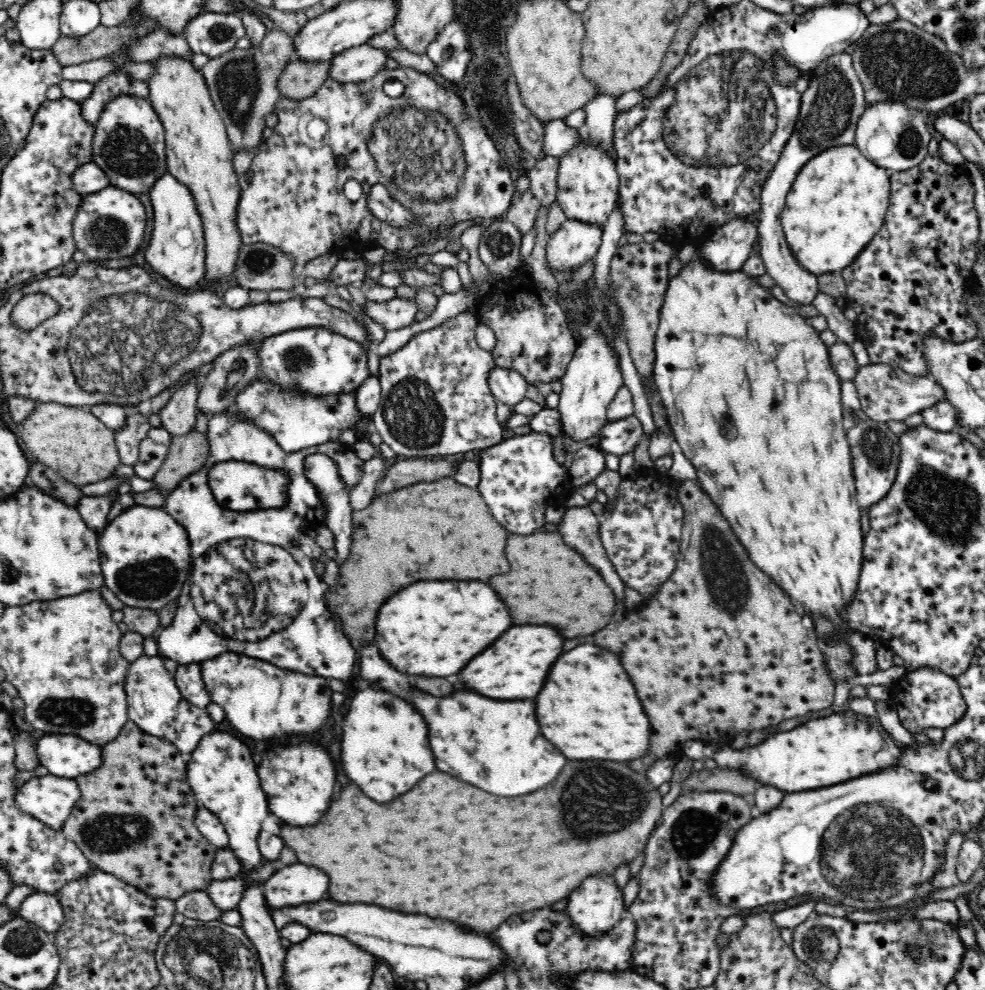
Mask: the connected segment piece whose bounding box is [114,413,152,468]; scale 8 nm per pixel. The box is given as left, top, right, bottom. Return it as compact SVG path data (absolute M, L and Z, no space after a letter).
M135 413L126 415L126 426L114 432L115 443L122 465L134 467L138 462L138 445L148 434L152 426L146 414Z

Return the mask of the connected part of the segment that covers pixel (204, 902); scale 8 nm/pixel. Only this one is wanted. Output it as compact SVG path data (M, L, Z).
M194 891L184 894L175 900L175 912L180 912L184 916L202 920L218 921L222 910L216 908L206 891Z

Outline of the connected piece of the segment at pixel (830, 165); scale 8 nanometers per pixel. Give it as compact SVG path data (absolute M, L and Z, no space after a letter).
M855 144L832 146L810 158L794 179L780 215L785 241L798 264L816 276L852 266L884 224L891 195L889 176L889 172L870 162Z

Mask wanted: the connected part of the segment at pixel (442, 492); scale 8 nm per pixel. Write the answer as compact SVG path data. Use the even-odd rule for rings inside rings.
M454 477L440 478L434 482L418 482L396 489L384 496L375 497L370 506L353 511L353 532L350 556L338 562L340 576L336 584L326 590L330 613L340 619L344 633L354 649L358 650L366 640L374 640L374 612L384 600L384 594L400 590L412 582L424 578L456 578L456 580L482 580L486 582L494 574L504 574L508 562L504 558L506 530L494 520L478 488L459 483Z

